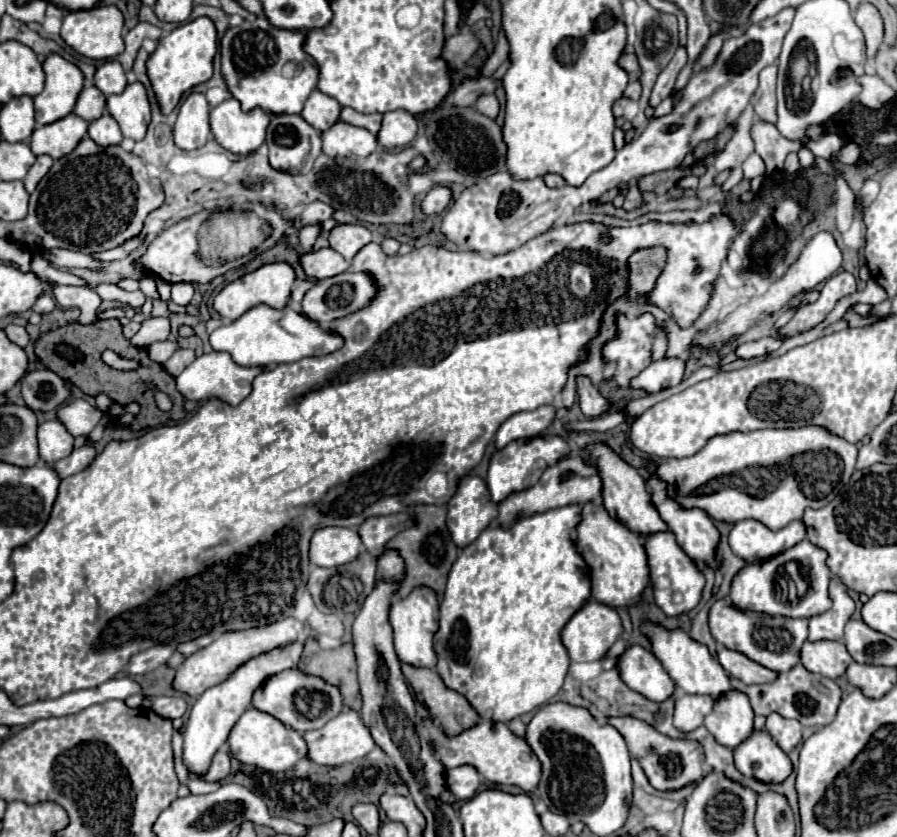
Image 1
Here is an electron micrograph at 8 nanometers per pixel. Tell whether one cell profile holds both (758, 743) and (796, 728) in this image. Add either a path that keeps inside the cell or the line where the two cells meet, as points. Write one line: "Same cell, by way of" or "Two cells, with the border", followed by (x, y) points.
Two cells, with the border (765, 728), (766, 731), (770, 733), (771, 738), (774, 739), (776, 743), (778, 743), (780, 749), (782, 749), (782, 751), (785, 751), (788, 754)

